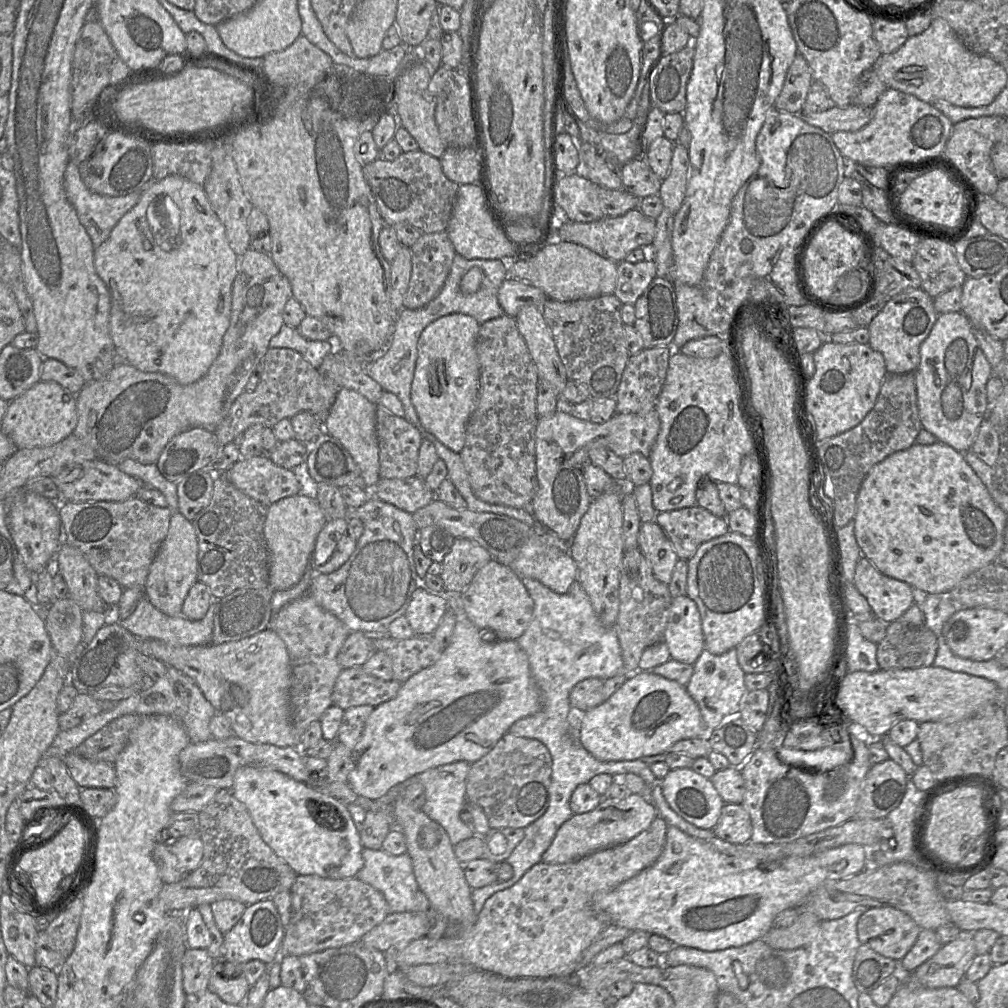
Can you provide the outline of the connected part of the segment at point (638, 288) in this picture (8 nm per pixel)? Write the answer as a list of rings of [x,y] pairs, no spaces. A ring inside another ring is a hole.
[[[651,257],[637,263],[624,260],[617,266],[614,295],[623,304],[635,305],[638,298],[656,276],[657,266]]]

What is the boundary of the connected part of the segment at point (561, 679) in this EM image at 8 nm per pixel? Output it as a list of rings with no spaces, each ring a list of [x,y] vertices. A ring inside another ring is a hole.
[[[522,578],[522,581],[534,602],[534,610],[531,622],[516,641],[528,657],[533,679],[541,693],[542,707],[535,714],[517,720],[508,733],[539,740],[549,750],[552,758],[550,801],[545,813],[524,828],[524,838],[505,860],[512,866],[513,876],[509,880],[472,890],[476,913],[482,910],[493,894],[513,886],[532,866],[542,861],[544,852],[550,847],[560,826],[574,815],[570,808],[570,798],[578,785],[589,783],[594,776],[602,773],[616,778],[634,773],[649,787],[661,781],[652,773],[650,765],[641,759],[596,759],[580,743],[578,733],[572,730],[569,722],[572,708],[570,692],[577,683],[591,677],[607,680],[624,670],[615,626],[607,627],[600,622],[578,580],[564,594],[552,591],[535,579]]]

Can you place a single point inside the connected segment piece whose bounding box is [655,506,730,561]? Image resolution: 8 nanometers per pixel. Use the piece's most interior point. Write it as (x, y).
(687, 528)

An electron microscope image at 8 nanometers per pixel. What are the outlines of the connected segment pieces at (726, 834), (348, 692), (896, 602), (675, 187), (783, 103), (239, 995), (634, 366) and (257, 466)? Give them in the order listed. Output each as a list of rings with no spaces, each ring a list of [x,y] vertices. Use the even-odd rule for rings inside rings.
[[[724,804],[714,835],[732,844],[750,842],[752,822],[749,813],[742,804]]]
[[[362,666],[343,669],[332,692],[332,704],[347,710],[360,705],[377,705],[394,698],[402,683],[384,681],[367,674]]]
[[[864,556],[856,563],[853,584],[866,598],[874,615],[886,624],[901,618],[916,601],[914,590],[909,584],[884,575]]]
[[[675,143],[669,173],[662,180],[658,195],[674,215],[679,211],[685,198],[688,177],[690,174],[690,159],[688,149],[680,143]]]
[[[797,53],[789,67],[782,90],[774,107],[792,114],[799,114],[813,83],[812,71],[805,58]]]
[[[224,960],[216,961],[211,971],[208,982],[208,989],[216,994],[222,1001],[228,1004],[242,1004],[249,992],[250,985],[243,975],[237,977],[228,977],[224,975],[226,964],[233,964],[225,962]]]
[[[671,347],[644,348],[629,357],[616,394],[616,413],[648,412],[656,407],[673,352]]]
[[[266,455],[240,458],[224,473],[237,489],[265,507],[301,491],[297,470],[282,468]]]

